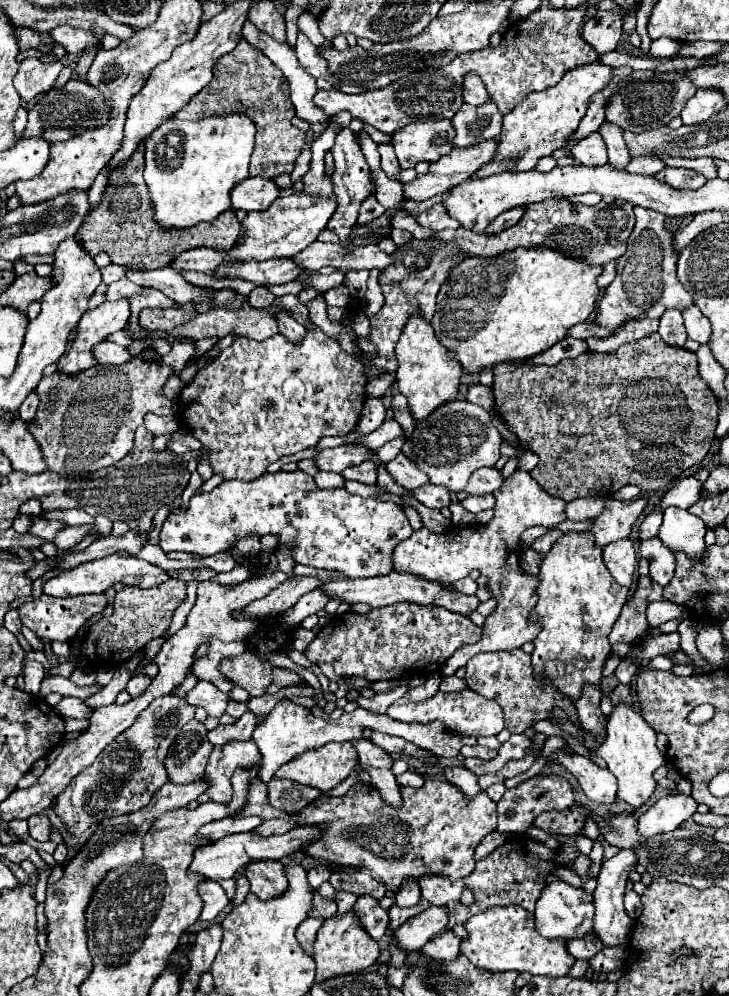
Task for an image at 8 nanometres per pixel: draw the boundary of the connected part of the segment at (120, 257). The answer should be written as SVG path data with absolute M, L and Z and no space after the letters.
M143 147L133 153L131 161L127 161L121 169L113 169L113 177L109 179L109 193L105 201L89 215L89 221L81 227L81 241L89 253L97 255L99 251L109 253L111 261L117 265L137 267L137 269L161 269L167 267L177 255L195 247L211 247L215 251L231 251L237 235L241 231L241 223L235 217L233 209L221 213L215 221L197 223L187 229L163 229L153 219L155 205L149 199L149 189L143 181Z

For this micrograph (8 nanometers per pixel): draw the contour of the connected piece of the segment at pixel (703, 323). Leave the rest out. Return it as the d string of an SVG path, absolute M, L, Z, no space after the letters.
M691 305L689 309L683 311L683 319L685 319L685 329L687 329L687 337L697 341L699 345L707 345L711 339L711 321L699 311L697 305Z

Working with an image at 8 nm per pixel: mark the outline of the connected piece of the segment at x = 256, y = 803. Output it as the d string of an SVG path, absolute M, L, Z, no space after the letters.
M255 777L249 783L249 793L247 793L247 803L243 805L241 813L255 813L263 821L265 819L285 819L285 821L297 821L299 825L311 825L319 827L321 835L317 841L311 841L305 845L305 853L313 859L333 863L333 865L355 865L355 867L365 867L373 871L377 879L381 879L389 887L401 887L403 883L409 881L419 881L419 877L425 875L439 875L449 881L457 881L461 877L467 877L473 871L475 859L475 847L483 837L493 833L497 829L497 811L495 811L495 801L487 797L487 793L481 793L481 797L475 797L473 801L465 801L453 785L447 781L435 781L427 779L423 787L401 787L401 799L403 803L399 807L385 805L379 789L369 787L367 789L349 789L341 797L331 797L331 795L319 795L313 803L309 803L301 813L289 815L285 811L277 811L269 805L267 801L267 785Z

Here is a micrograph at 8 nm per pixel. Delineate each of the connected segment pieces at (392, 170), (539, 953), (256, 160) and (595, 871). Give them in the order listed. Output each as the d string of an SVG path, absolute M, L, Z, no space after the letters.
M379 145L379 153L381 153L381 169L393 177L393 179L399 179L399 173L401 173L401 167L399 167L399 161L395 157L395 151L391 145Z
M493 907L493 909L487 909L483 913L477 913L473 915L467 923L465 923L465 929L469 933L467 939L461 941L461 953L475 965L475 967L481 967L481 969L487 969L487 971L527 971L531 975L547 975L547 977L565 977L571 969L571 965L575 963L567 949L565 949L565 941L561 939L545 939L537 933L535 925L533 925L533 913L529 913L527 909L521 909L521 907Z
M241 39L237 47L225 57L219 57L217 65L213 67L213 81L189 101L181 113L177 113L179 119L199 119L209 115L225 115L225 113L245 113L253 123L257 125L257 141L251 157L249 175L251 177L265 177L273 179L279 173L291 173L295 159L289 157L289 129L291 117L295 115L291 101L281 93L279 85L282 83L282 71L269 61L267 55L257 51L249 41Z
M595 839L593 841L593 851L591 851L589 857L593 861L591 871L589 871L589 877L597 877L599 875L599 869L601 869L601 859L603 859L603 843L601 843L601 839Z

